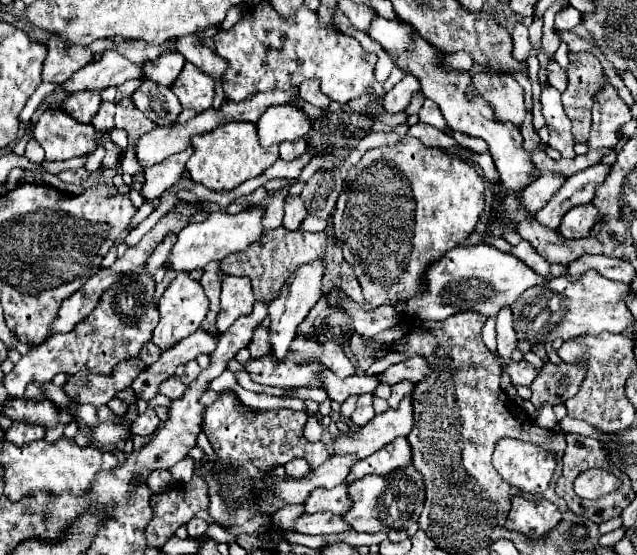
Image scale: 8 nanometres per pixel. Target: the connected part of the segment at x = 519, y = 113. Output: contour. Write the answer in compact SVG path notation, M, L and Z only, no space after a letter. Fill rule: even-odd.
M473 74L473 82L471 88L477 96L481 96L483 100L491 102L491 108L495 110L495 116L499 120L507 120L513 122L517 128L520 128L526 117L526 107L524 90L518 82L509 74Z

